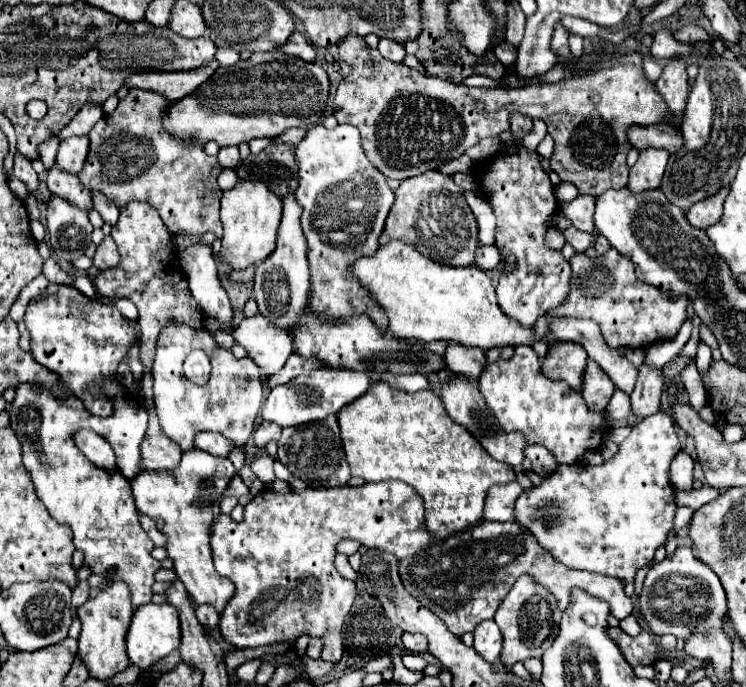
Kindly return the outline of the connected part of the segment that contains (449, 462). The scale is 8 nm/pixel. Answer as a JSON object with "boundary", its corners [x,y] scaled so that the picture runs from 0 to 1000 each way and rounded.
{"boundary":[[[505,557],[487,578],[460,592],[452,601],[452,610],[471,691],[479,691],[489,700],[535,697],[540,703],[548,703],[567,726],[570,767],[578,779],[583,779],[583,785],[599,785],[605,776],[623,773],[645,761],[655,712],[661,706],[680,706],[690,697],[690,686],[680,680],[680,674],[661,668],[621,619],[610,616],[599,604],[591,581],[575,566],[559,572],[540,572],[527,569],[516,557]]]}

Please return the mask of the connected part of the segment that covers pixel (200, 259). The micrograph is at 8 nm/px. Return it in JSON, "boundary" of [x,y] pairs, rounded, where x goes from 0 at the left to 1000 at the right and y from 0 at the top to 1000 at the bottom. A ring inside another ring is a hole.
{"boundary":[[[259,357],[243,368],[243,389],[253,409],[253,424],[275,459],[296,473],[312,476],[312,450],[302,421],[294,412],[291,383],[280,357]]]}

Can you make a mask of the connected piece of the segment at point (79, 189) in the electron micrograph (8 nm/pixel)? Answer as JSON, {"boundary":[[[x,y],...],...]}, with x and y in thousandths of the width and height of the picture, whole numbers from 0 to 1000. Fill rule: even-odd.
{"boundary":[[[71,240],[66,246],[66,255],[63,255],[63,272],[71,284],[79,284],[82,290],[90,290],[98,301],[106,301],[117,310],[125,307],[122,278],[114,275],[101,255],[90,255]]]}

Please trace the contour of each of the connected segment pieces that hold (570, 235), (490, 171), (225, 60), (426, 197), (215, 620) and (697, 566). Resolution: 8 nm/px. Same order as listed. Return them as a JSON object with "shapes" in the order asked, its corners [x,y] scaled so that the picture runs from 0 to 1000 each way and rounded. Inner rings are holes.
{"shapes":[[[[771,330],[757,333],[755,342],[757,342],[757,351],[760,351],[763,357],[768,357],[768,362],[776,365],[776,368],[784,365],[784,362],[792,357],[792,351],[795,351],[795,339],[782,339],[782,336],[773,336]]],[[[698,217],[693,226],[664,226],[642,246],[647,246],[642,252],[645,278],[655,290],[666,316],[664,357],[674,377],[680,377],[680,371],[693,377],[693,389],[685,397],[672,397],[666,415],[666,441],[674,447],[677,459],[685,459],[685,464],[693,464],[701,470],[701,476],[714,476],[720,461],[755,441],[765,406],[765,389],[755,377],[752,365],[739,365],[731,360],[731,325],[747,304],[741,269],[736,255],[723,240],[723,223],[704,217]]],[[[294,71],[288,86],[294,89],[294,95],[310,95],[310,92],[320,92],[320,77],[315,71]]],[[[572,249],[551,258],[529,275],[529,295],[519,313],[508,354],[516,357],[521,348],[543,351],[580,380],[605,389],[634,386],[642,354],[639,322],[621,287],[621,275],[607,263],[605,255],[594,255],[591,249]]],[[[267,881],[264,901],[275,916],[288,916],[294,910],[294,892],[283,881]]],[[[908,796],[902,808],[894,808],[886,820],[878,820],[862,849],[857,869],[859,892],[878,927],[905,924],[921,933],[929,921],[945,921],[950,916],[969,916],[975,895],[972,857],[964,840],[940,814],[932,811],[926,796]]]]}

